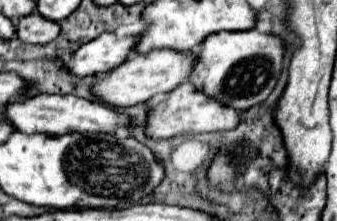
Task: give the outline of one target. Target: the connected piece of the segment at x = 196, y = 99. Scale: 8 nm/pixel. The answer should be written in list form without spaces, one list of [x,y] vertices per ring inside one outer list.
[[[183,82],[161,102],[153,102],[149,110],[147,134],[151,138],[173,138],[179,132],[225,132],[235,130],[241,122],[241,112],[231,110],[231,106],[219,106],[213,98],[209,98],[203,90],[193,86],[191,82]]]

